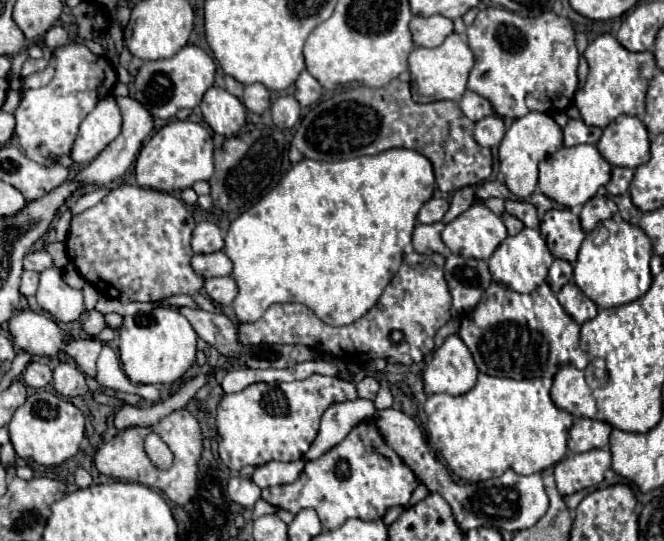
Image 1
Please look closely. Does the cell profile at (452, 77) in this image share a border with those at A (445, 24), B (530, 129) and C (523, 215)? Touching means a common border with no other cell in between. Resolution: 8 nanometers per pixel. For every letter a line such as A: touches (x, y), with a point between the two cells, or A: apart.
A: touches (443, 40)
B: apart
C: apart

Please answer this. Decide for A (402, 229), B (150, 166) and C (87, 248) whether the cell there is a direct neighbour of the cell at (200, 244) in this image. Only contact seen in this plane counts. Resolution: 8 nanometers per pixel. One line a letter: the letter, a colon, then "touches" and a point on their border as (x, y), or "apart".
A: touches (223, 240)
B: apart
C: touches (190, 239)

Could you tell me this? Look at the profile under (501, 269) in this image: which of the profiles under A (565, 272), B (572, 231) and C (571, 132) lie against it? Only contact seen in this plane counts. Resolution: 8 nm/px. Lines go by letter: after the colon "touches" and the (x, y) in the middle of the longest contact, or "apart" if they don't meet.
A: touches (548, 269)
B: touches (546, 244)
C: apart

